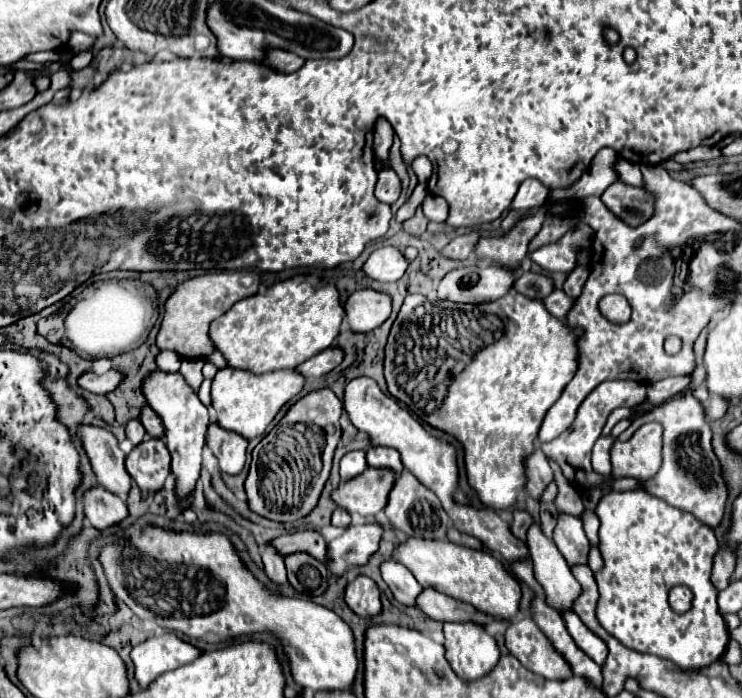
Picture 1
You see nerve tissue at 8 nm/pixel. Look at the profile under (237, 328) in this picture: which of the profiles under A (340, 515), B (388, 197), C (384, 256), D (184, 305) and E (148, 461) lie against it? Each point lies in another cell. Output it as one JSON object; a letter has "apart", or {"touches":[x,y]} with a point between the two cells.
{"A":"apart","B":"apart","C":"apart","D":{"touches":[223,314]},"E":"apart"}

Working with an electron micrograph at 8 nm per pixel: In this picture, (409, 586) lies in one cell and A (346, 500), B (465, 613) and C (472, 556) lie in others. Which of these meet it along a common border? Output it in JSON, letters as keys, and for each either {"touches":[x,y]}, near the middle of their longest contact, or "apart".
{"A":"apart","B":{"touches":[417,595]},"C":{"touches":[409,570]}}

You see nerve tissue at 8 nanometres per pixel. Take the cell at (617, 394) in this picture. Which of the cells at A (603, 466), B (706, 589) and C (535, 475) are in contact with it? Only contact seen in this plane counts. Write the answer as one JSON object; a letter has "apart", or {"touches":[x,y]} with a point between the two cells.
{"A":{"touches":[591,461]},"B":{"touches":[626,490]},"C":{"touches":[543,452]}}

